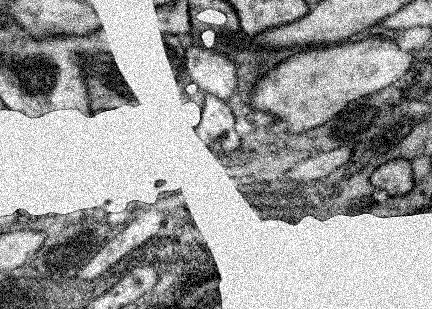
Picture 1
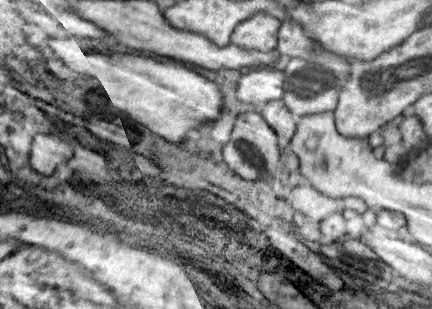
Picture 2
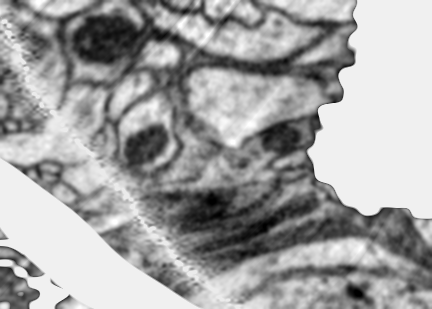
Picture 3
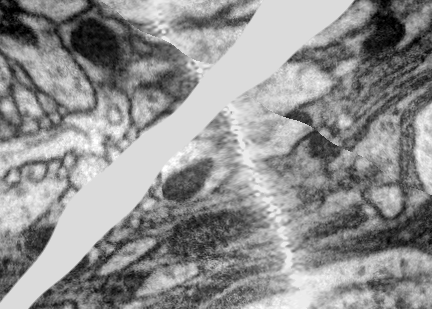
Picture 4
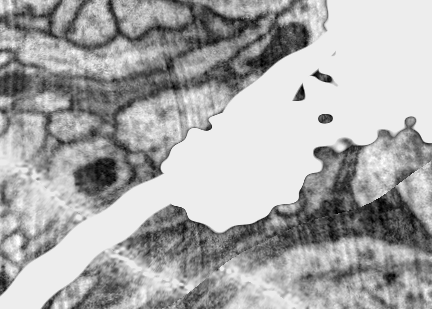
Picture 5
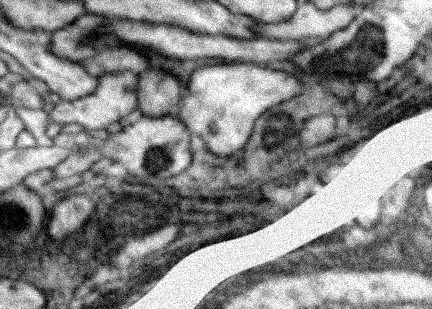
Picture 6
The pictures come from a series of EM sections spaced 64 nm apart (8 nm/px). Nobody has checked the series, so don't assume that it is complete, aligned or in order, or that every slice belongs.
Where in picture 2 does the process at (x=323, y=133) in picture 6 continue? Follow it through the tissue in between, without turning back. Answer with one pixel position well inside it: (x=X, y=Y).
(x=108, y=133)

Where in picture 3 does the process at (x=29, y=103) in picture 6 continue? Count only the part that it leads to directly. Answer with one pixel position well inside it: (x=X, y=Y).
(x=0, y=107)

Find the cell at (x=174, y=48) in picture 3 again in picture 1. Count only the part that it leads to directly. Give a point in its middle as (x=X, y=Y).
(x=209, y=71)

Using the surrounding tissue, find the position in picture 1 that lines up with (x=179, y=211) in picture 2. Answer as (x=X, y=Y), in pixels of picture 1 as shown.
(x=284, y=204)

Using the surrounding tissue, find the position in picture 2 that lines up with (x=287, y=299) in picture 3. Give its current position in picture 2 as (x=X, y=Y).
(x=55, y=276)

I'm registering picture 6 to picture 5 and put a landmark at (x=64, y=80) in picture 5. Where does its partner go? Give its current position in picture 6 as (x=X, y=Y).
(x=146, y=29)

